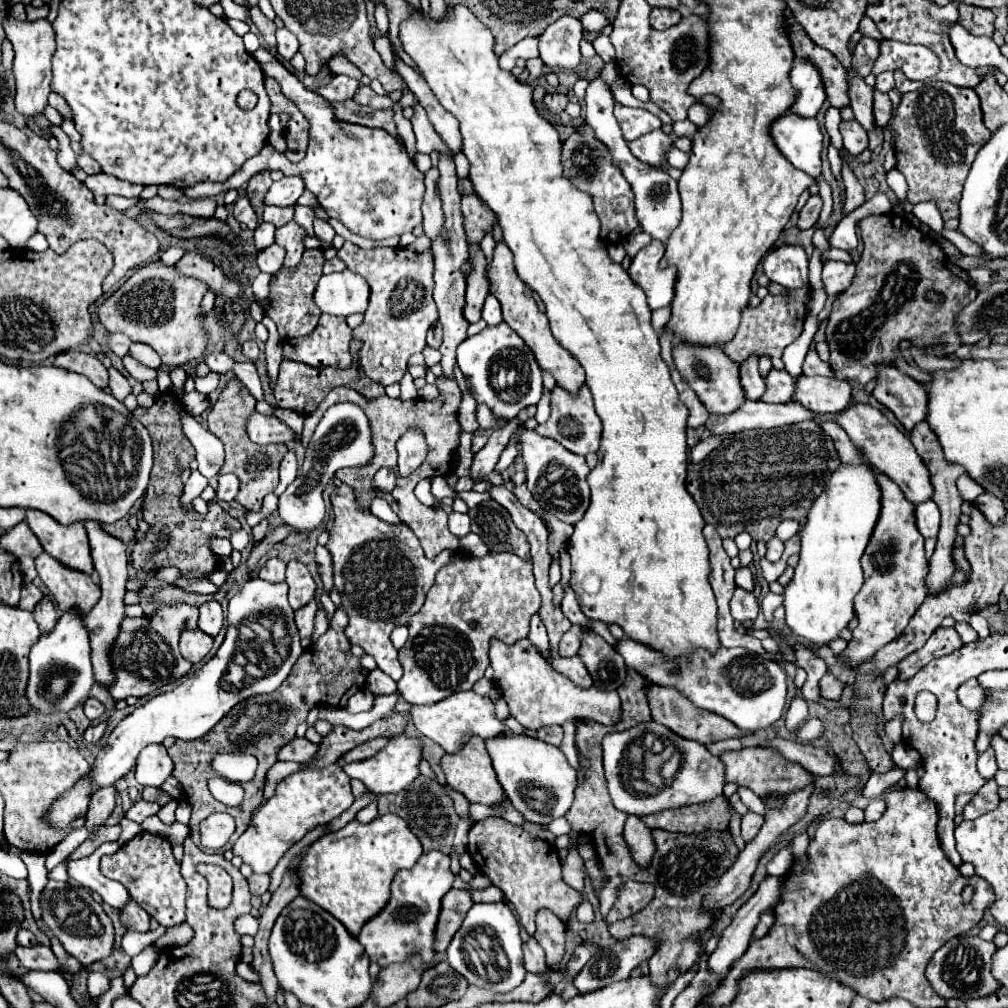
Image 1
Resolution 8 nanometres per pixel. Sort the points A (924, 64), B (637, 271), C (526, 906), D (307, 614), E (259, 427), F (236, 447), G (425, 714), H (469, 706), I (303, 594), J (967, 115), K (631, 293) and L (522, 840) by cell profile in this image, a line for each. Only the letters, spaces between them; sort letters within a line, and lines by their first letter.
A
B
C L
D
E
F
G H
I
J
K

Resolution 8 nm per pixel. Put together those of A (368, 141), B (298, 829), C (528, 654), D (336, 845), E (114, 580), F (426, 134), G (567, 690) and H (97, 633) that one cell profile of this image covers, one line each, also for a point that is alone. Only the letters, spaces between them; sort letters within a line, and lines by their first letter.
A
B
C G
D
E H
F

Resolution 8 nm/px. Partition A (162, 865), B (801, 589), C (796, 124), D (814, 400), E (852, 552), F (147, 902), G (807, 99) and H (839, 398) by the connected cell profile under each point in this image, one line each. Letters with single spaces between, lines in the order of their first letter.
A F
B E
C
D H
G

